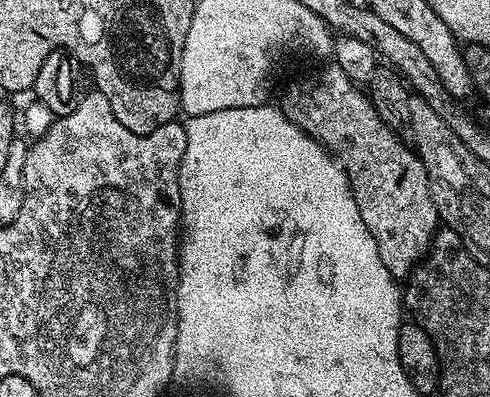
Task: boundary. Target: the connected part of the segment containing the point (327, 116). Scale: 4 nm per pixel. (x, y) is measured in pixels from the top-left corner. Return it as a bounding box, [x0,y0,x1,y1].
[279,64,439,280]

